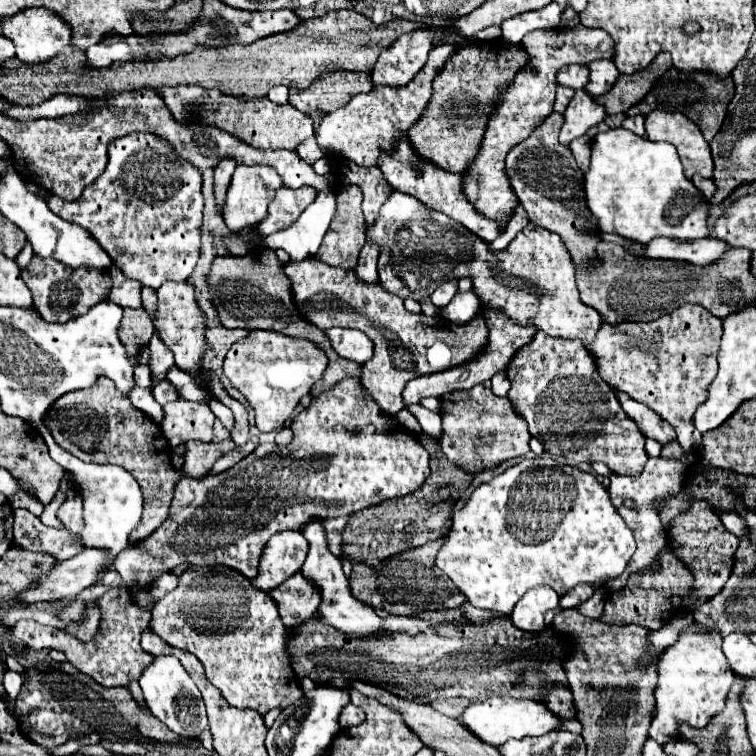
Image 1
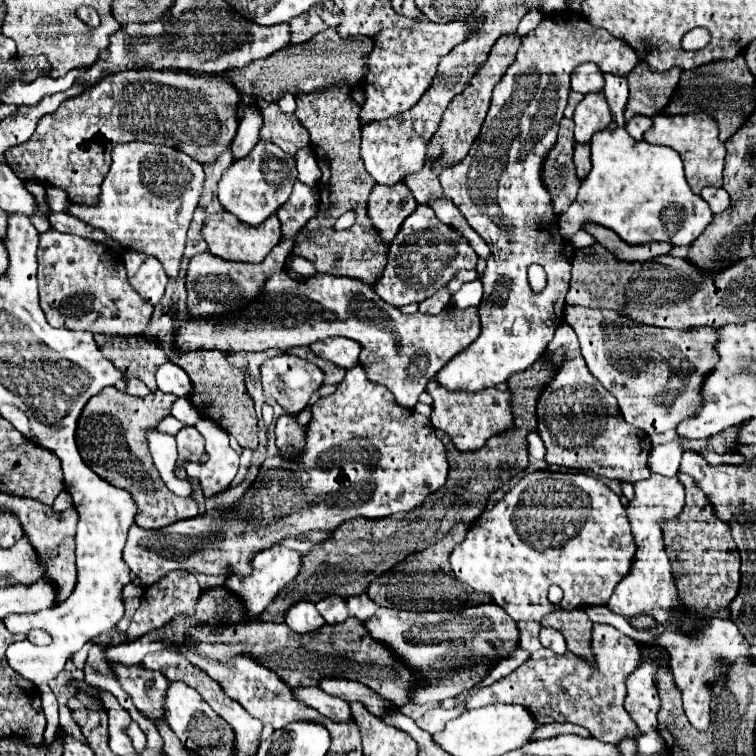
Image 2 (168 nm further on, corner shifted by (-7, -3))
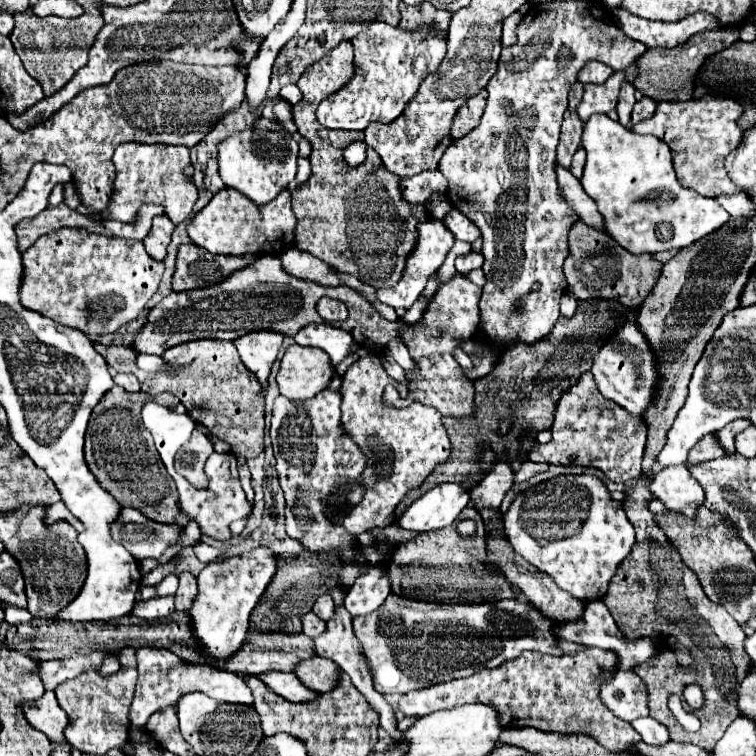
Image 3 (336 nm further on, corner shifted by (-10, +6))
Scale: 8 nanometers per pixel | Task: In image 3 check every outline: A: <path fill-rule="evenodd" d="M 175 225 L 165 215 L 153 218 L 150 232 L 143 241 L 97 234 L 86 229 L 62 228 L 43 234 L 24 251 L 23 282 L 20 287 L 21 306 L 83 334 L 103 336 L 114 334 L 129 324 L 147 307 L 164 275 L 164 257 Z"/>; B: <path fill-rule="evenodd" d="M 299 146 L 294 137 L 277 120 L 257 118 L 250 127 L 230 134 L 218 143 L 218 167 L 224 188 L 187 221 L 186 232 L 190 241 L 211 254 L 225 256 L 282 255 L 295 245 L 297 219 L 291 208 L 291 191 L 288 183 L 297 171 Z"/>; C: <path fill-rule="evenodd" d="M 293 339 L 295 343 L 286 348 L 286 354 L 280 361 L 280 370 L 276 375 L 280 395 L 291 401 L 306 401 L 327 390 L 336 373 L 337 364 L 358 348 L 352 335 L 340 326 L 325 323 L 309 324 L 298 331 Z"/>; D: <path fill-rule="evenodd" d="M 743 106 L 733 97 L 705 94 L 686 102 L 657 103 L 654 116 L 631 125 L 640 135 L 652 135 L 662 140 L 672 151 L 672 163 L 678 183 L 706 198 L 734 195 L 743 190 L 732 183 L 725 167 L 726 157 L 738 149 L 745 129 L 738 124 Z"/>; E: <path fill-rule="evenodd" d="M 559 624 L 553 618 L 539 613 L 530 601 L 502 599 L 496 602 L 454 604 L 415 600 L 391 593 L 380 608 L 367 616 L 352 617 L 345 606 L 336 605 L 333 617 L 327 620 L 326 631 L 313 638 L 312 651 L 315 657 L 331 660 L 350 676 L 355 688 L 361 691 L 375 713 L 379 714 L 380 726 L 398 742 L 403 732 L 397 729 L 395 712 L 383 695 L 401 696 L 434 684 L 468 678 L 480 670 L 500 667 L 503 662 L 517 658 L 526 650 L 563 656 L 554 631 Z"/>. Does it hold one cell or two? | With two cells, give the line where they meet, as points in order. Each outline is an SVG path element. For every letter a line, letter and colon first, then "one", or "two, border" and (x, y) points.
A: two, border (143, 241), (143, 248), (155, 260), (162, 261)
B: two, border (225, 186), (228, 185), (237, 189), (256, 204), (265, 204), (287, 187)
C: two, border (295, 343), (320, 348), (335, 366)
D: one
E: two, border (353, 617), (353, 633), (361, 645), (362, 655), (368, 662), (372, 685), (383, 694)

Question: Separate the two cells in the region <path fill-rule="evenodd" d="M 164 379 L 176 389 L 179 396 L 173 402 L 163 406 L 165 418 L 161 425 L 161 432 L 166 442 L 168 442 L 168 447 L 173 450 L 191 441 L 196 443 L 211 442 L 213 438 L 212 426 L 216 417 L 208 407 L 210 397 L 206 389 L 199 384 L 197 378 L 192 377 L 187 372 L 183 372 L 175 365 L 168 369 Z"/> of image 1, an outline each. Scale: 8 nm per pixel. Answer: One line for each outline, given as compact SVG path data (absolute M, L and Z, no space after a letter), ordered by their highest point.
M175 365L168 369L164 379L176 389L178 396L185 400L197 403L208 403L210 400L206 389L199 384L197 378Z
M177 397L173 402L163 406L165 418L161 425L168 447L174 449L195 441L211 442L213 424L216 417L208 403L197 403Z

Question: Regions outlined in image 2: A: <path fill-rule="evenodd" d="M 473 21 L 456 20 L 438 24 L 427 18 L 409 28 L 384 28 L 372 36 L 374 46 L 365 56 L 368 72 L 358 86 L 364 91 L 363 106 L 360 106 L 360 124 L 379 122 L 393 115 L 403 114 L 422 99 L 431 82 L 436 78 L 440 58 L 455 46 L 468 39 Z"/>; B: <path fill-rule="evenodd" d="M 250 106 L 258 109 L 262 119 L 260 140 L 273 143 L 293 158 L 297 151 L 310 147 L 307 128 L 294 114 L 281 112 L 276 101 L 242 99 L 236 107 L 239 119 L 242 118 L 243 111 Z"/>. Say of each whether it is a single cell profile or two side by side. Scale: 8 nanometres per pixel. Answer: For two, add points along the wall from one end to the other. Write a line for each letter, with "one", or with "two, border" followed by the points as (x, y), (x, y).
A: one
B: one

